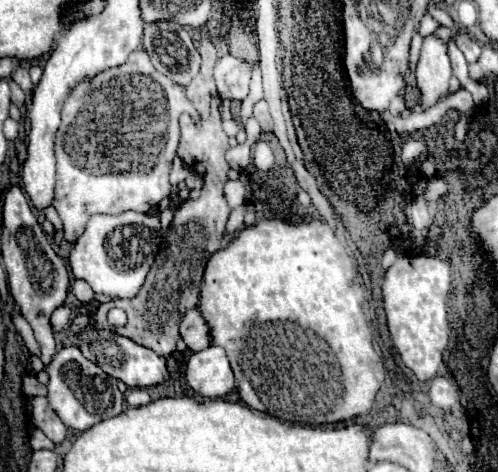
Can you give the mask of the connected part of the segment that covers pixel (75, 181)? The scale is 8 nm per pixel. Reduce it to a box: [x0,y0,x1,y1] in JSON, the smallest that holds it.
[54,50,194,244]

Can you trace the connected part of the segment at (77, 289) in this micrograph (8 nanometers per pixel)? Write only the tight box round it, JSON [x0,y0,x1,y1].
[72,280,94,304]

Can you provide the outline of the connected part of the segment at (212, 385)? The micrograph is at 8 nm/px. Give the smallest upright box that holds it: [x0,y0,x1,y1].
[186,346,234,398]

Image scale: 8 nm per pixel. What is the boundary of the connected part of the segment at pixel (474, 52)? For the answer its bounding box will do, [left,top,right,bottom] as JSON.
[454,34,482,62]

